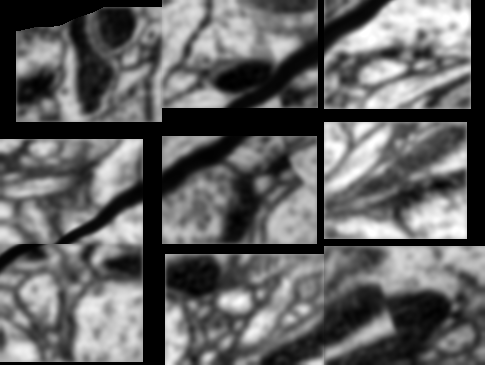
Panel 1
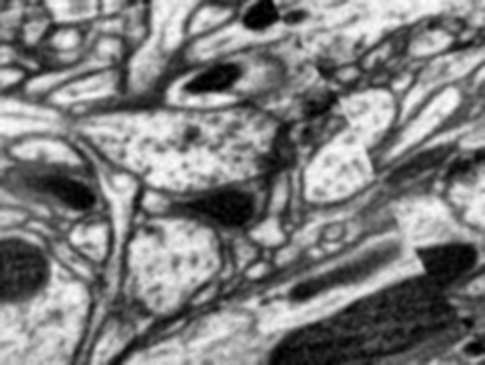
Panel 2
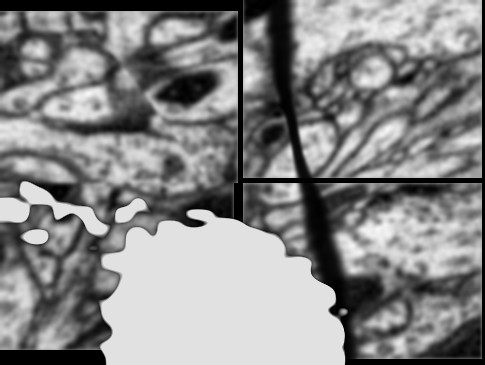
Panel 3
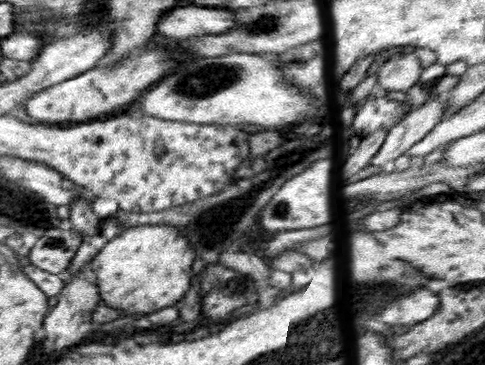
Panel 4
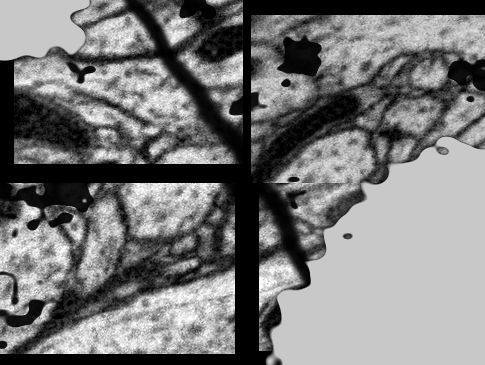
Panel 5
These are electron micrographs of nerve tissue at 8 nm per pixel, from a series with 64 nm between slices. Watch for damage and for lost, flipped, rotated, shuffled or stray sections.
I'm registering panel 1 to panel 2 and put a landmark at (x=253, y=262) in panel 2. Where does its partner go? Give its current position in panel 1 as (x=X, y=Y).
(x=224, y=335)

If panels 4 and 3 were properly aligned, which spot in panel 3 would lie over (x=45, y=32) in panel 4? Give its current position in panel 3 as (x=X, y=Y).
(x=60, y=33)

